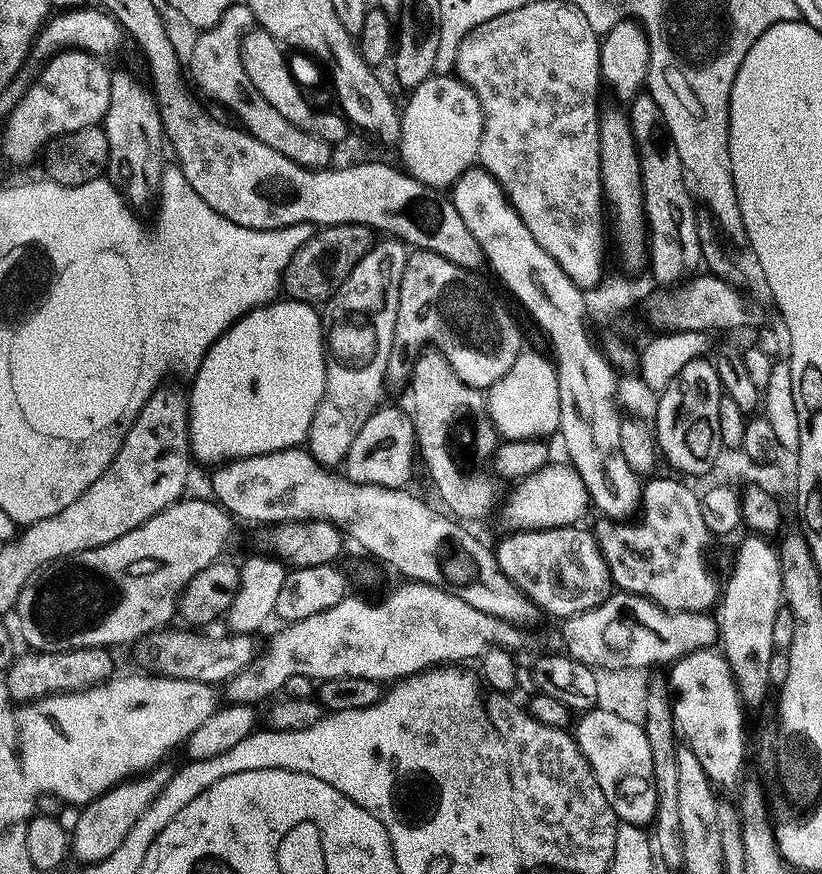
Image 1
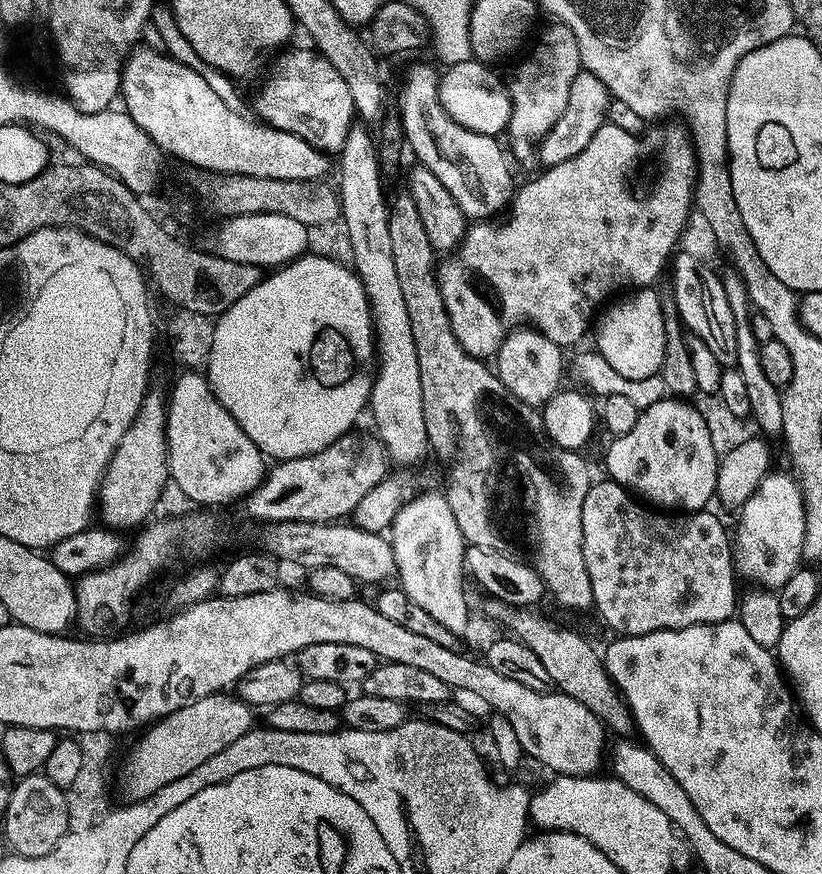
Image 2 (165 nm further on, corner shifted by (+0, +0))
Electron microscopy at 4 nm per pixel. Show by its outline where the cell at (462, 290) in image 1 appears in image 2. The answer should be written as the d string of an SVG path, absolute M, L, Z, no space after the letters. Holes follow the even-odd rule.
M608 122L604 125L604 128L598 130L597 136L590 142L590 146L582 151L582 154L568 162L562 162L561 165L549 167L544 172L546 173L545 176L530 181L521 192L519 189L515 193L510 205L512 228L503 228L502 225L496 224L500 222L476 222L469 227L468 235L464 237L463 244L455 252L445 255L438 264L442 298L446 302L446 310L456 335L456 341L467 350L469 356L475 356L477 360L483 361L495 357L499 353L500 347L507 342L508 337L521 326L527 325L524 324L527 320L532 323L529 325L535 331L548 336L550 342L554 342L562 350L569 350L568 348L574 347L575 344L582 343L587 338L588 331L590 333L593 331L594 321L597 319L598 313L616 296L614 294L619 288L626 288L624 290L651 289L656 284L654 283L655 280L663 274L664 267L667 264L667 268L669 267L670 261L681 243L681 236L687 226L688 215L694 209L694 193L698 175L696 150L687 129L681 128L681 130L672 130L666 133L664 141L660 144L660 156L664 159L664 169L660 169L644 153L644 148L640 145L640 140L634 133L619 128L613 122Z

